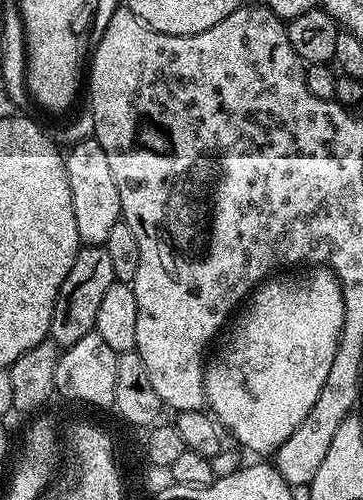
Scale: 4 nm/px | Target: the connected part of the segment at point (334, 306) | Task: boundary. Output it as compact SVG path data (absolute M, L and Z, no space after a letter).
M315 265L302 273L287 273L282 277L271 277L260 283L251 292L242 310L234 316L229 330L222 336L222 339L224 338L223 344L221 344L222 339L218 344L218 347L220 346L219 352L215 356L213 356L214 354L210 356L203 372L205 393L207 394L206 406L209 408L210 414L225 428L226 434L228 431L241 446L248 447L251 451L256 451L259 454L256 456L267 457L274 453L299 428L301 421L305 421L305 417L309 417L309 409L313 409L313 405L317 405L317 397L321 397L321 389L325 389L325 381L329 377L329 369L333 369L333 357L337 357L339 338L343 332L344 317L345 305L343 304L343 290L339 285L339 278L331 271L328 271L326 267Z

